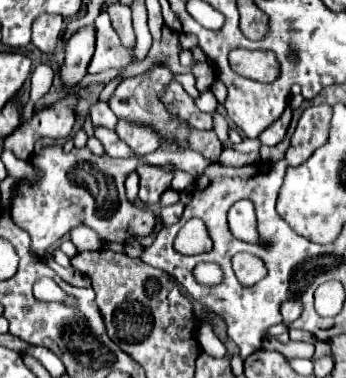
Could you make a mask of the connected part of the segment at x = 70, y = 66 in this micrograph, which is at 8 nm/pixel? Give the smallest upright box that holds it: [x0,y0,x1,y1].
[60,24,94,88]

